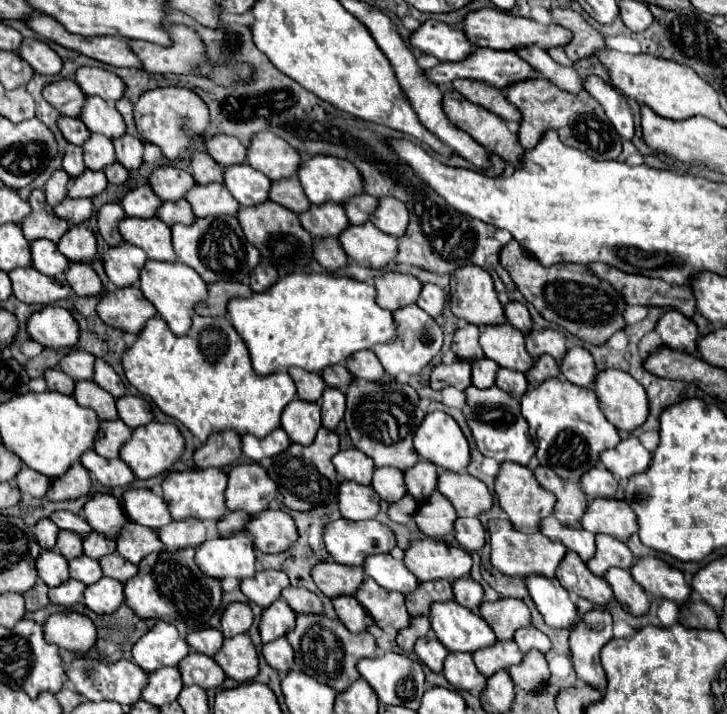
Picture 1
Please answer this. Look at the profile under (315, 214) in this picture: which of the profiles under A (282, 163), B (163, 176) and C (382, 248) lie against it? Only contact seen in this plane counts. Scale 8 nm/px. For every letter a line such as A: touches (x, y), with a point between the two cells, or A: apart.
A: apart
B: apart
C: touches (343, 229)

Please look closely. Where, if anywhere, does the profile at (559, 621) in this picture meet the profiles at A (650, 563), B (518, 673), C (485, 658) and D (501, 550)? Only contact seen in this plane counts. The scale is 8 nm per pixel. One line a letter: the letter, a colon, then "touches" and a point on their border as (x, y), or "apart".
A: apart
B: apart
C: apart
D: touches (540, 574)

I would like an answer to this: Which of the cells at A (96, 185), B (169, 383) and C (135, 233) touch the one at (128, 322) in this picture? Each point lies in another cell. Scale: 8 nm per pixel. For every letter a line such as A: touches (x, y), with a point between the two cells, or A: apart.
A: apart
B: touches (146, 322)
C: apart

